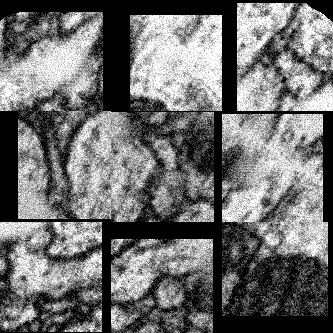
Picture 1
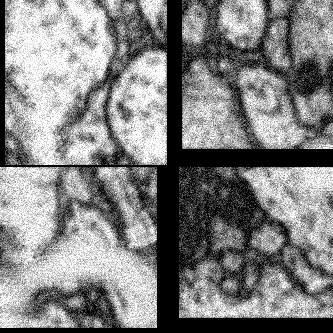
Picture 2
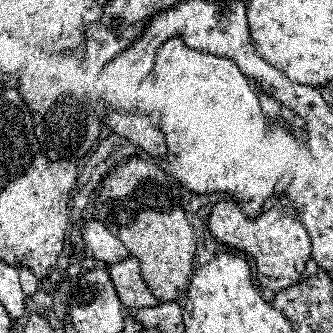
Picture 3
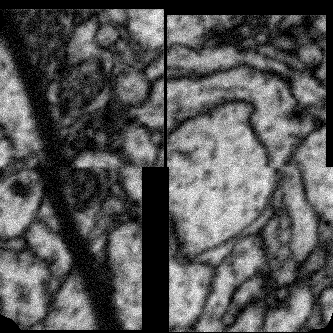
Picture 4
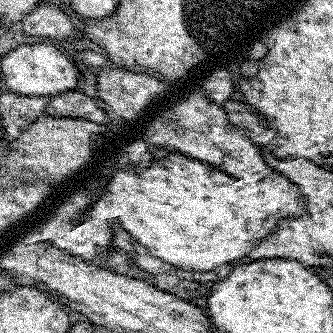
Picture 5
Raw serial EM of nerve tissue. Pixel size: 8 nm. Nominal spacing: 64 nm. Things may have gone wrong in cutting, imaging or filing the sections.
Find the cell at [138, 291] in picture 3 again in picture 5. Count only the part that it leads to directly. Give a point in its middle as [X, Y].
[75, 104]

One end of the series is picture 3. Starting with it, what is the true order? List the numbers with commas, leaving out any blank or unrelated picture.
3, 4, 1, 2, 5

